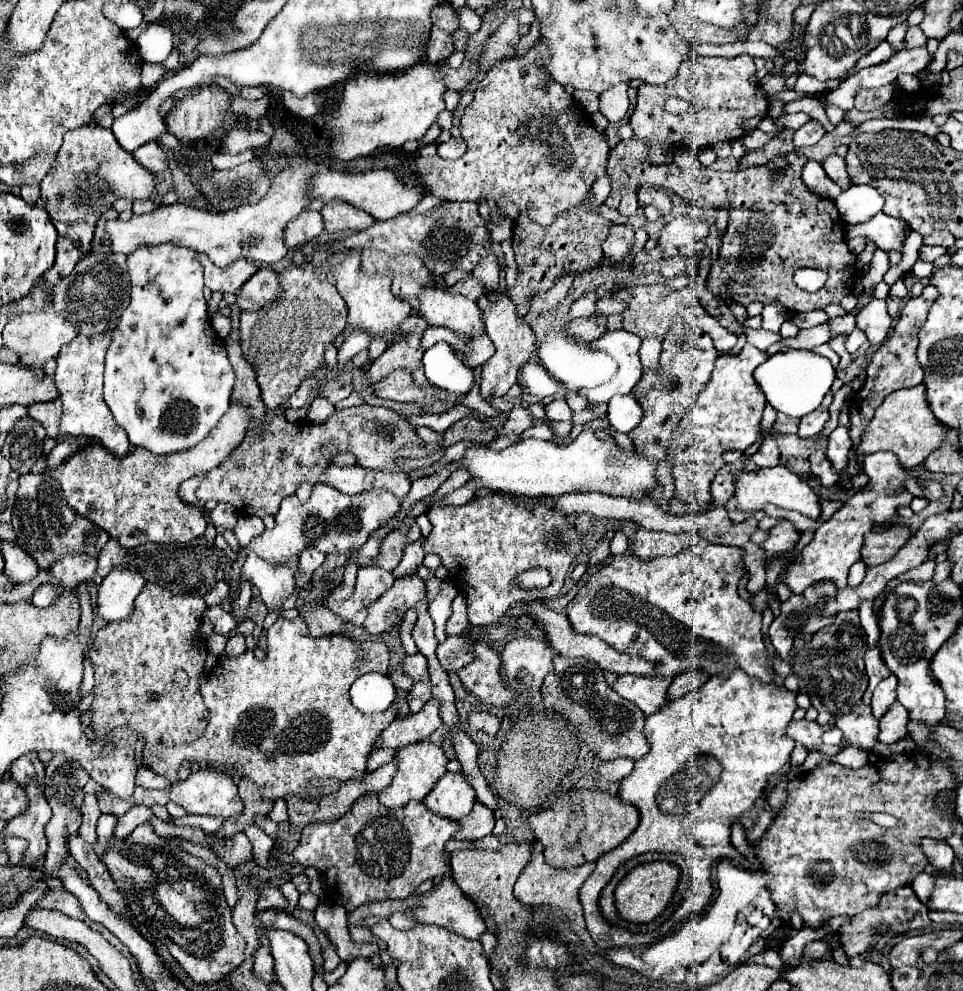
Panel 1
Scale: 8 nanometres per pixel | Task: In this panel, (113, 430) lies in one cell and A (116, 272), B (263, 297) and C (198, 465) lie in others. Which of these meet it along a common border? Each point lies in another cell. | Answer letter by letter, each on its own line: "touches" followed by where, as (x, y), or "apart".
A: touches (92, 334)
B: apart
C: touches (109, 449)

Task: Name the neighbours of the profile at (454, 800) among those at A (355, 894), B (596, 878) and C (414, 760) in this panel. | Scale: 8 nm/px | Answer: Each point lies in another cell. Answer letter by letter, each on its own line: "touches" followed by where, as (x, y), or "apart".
A: touches (437, 813)
B: apart
C: touches (433, 786)

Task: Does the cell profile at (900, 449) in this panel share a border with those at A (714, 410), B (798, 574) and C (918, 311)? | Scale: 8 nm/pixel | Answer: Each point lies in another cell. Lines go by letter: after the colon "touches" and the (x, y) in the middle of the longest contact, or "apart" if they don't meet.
A: apart
B: touches (894, 457)
C: touches (881, 404)

